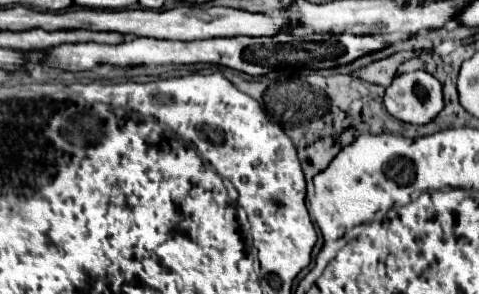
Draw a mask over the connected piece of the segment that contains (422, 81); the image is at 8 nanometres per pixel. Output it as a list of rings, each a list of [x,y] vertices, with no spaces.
[[[427,71],[401,73],[385,89],[385,107],[403,123],[429,123],[443,109],[441,83]]]

